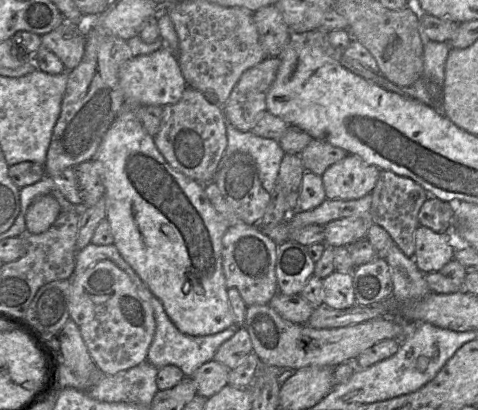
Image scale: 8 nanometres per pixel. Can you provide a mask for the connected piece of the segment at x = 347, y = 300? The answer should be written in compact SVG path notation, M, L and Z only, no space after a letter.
M333 271L322 280L323 305L332 309L344 310L356 304L353 274Z

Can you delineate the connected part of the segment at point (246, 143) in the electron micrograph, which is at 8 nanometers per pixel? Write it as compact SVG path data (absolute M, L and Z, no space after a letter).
M226 118L225 123L227 147L219 162L218 170L233 153L247 153L256 162L259 179L263 188L271 194L275 189L280 163L286 154L279 142L273 139L259 137L252 131L239 131Z

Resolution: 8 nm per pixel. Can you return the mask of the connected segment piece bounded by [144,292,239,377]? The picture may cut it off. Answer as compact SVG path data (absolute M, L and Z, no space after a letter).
M149 292L145 293L151 305L155 317L156 329L152 343L148 349L147 362L160 369L166 365L174 365L180 368L185 377L191 377L195 371L204 363L213 360L217 349L231 337L233 337L239 327L231 327L222 332L206 336L190 336L181 333L164 311L162 303L153 298Z

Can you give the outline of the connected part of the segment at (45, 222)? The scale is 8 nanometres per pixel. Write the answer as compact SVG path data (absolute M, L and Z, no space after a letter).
M51 195L37 197L28 207L26 213L26 230L30 234L41 234L47 231L56 221L62 209Z

